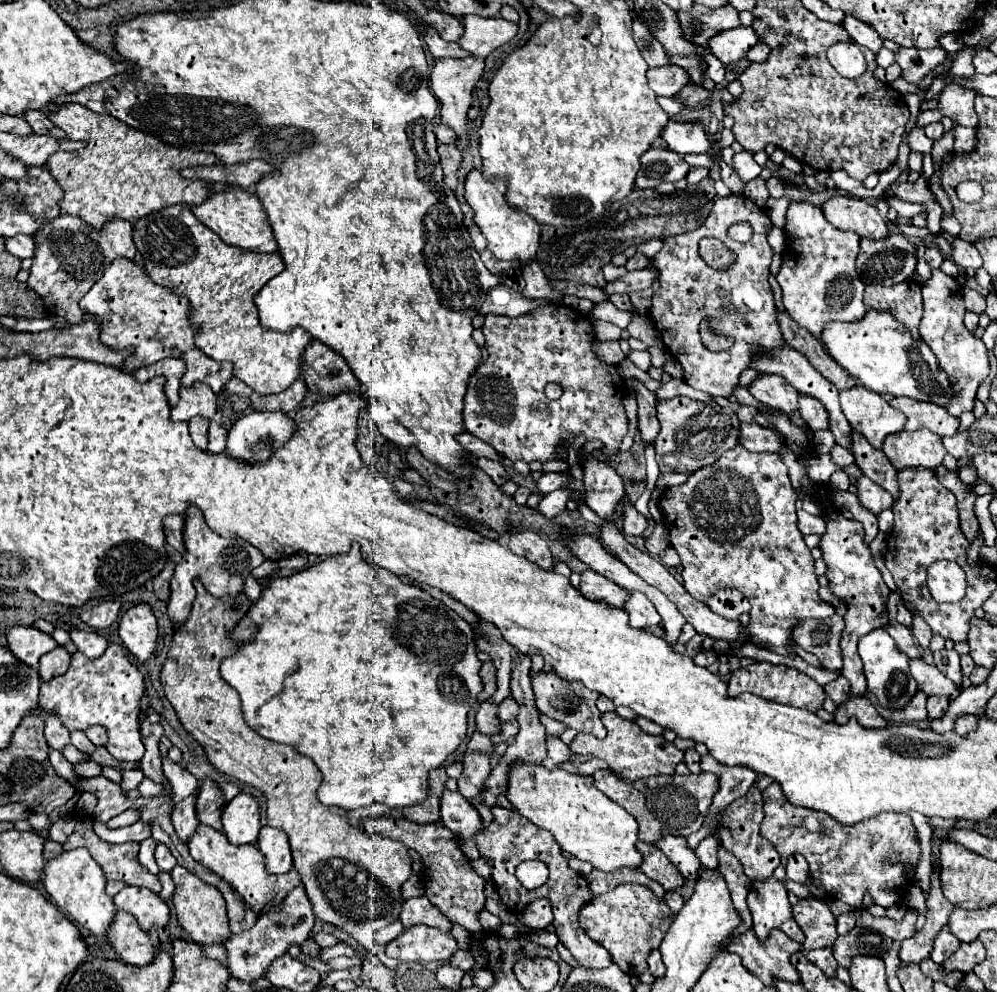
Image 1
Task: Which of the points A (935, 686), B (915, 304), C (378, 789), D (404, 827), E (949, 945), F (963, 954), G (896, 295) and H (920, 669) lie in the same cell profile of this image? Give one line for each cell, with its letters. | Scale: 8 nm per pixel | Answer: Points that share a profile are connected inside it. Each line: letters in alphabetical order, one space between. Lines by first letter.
A H
B G
C
D
E
F

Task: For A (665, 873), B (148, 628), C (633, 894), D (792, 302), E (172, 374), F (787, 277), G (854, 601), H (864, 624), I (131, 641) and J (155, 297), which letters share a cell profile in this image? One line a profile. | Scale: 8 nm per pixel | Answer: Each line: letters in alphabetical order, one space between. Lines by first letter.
A
B I
C
D F
E
G H
J

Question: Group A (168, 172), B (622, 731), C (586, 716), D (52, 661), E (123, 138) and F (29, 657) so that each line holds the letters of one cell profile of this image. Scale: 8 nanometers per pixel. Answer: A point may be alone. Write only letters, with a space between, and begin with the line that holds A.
A E
B
C
D
F

